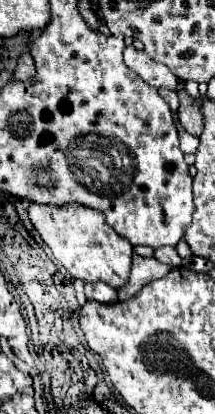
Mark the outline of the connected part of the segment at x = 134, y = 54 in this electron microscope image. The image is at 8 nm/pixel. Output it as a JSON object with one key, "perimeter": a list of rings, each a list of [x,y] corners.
{"perimeter":[[[133,46],[126,47],[123,52],[124,62],[131,71],[135,71],[147,85],[159,89],[171,89],[171,91],[179,91],[183,87],[183,81],[173,75],[163,63],[151,61],[143,51],[135,51]]]}

